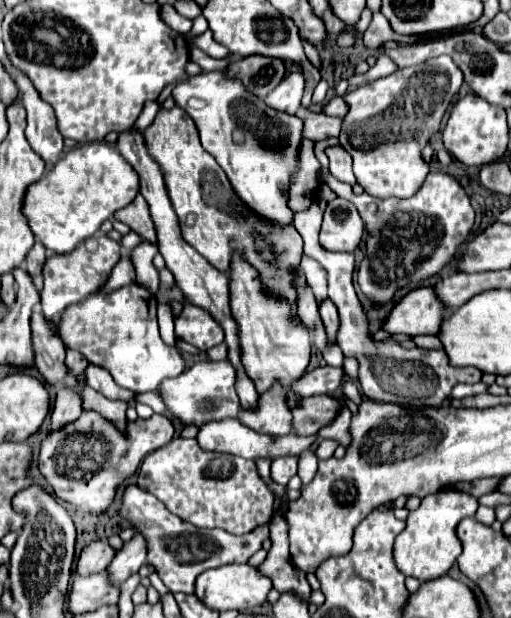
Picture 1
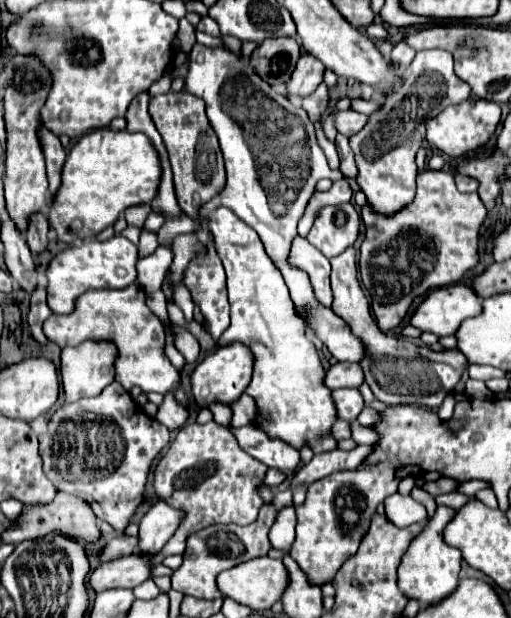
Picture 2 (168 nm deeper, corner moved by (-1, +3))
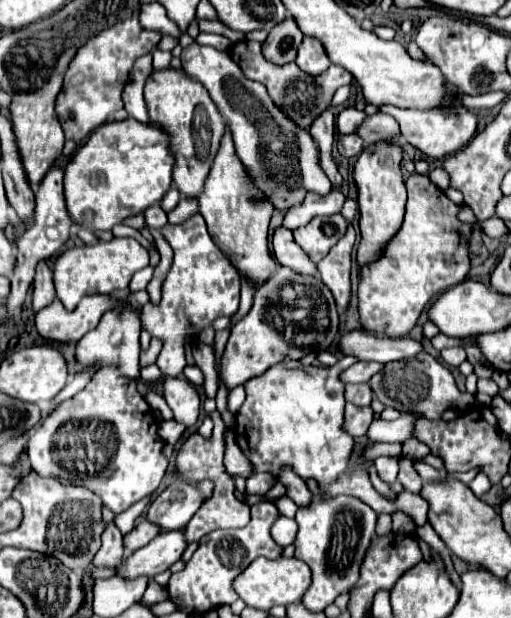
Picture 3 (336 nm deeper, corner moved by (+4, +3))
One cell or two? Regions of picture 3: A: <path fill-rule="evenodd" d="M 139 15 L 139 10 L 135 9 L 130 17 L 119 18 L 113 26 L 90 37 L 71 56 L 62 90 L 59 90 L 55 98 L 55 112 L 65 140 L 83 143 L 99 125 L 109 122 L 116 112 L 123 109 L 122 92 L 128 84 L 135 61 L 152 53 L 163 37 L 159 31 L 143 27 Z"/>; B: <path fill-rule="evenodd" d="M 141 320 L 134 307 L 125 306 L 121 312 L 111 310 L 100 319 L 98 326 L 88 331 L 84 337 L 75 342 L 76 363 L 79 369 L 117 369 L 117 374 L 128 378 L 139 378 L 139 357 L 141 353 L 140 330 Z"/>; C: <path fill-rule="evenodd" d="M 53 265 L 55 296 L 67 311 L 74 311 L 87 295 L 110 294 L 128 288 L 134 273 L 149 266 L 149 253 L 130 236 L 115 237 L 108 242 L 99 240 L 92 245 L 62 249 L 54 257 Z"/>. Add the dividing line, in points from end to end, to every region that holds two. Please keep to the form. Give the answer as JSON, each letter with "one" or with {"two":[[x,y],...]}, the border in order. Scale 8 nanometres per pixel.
{"A":"one","B":"one","C":"one"}

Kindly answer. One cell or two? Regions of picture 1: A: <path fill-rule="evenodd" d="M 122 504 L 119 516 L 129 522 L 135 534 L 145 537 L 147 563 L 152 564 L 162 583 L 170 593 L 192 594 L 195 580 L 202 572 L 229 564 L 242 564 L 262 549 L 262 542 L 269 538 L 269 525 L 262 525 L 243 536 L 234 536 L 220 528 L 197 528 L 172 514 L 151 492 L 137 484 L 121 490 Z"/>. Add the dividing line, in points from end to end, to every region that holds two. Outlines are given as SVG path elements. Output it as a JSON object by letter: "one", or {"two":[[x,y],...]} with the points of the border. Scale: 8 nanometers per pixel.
{"A":"one"}

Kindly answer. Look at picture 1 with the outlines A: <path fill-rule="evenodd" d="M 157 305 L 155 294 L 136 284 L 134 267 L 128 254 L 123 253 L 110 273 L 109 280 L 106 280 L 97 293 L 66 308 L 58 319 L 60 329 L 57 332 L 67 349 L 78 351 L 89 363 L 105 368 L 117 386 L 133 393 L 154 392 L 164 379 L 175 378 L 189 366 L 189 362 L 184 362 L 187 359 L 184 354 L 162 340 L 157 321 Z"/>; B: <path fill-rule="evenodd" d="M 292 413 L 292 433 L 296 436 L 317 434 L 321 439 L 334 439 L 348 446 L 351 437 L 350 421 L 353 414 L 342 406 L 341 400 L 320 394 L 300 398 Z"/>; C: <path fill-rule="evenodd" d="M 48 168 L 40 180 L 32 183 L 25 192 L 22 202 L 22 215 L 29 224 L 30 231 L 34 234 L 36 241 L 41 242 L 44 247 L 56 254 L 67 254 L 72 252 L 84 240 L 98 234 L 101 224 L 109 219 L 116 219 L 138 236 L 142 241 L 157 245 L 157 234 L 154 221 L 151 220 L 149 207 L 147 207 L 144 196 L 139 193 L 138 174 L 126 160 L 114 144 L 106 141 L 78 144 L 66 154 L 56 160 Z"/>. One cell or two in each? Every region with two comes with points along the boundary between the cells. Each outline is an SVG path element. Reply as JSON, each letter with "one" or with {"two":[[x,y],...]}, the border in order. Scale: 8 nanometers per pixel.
{"A":{"two":[[134,281],[110,292],[97,293]]},"B":{"two":[[342,406],[332,421],[327,423],[317,434]]},"C":{"two":[[138,192],[126,205],[112,215],[113,218]]}}

